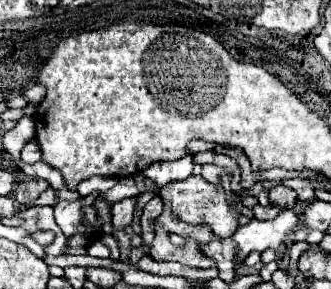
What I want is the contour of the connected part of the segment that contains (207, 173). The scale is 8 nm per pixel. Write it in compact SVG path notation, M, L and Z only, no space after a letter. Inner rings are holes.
M204 164L204 168L202 168L202 176L208 182L220 182L220 174L222 172L230 172L232 174L230 168L220 168L220 166L214 166L214 164Z

